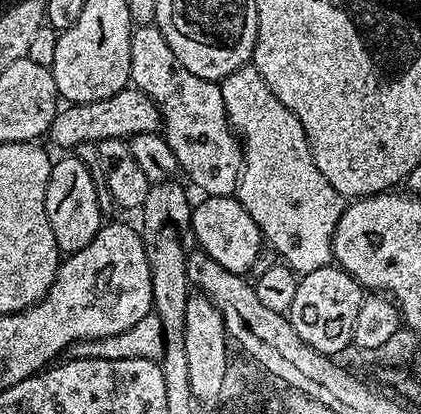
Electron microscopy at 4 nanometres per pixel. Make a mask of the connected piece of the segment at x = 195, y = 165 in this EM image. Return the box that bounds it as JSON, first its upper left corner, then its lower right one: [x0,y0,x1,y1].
[130,23,243,196]

